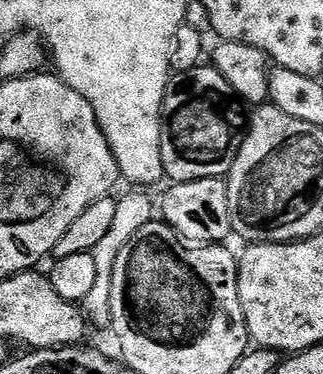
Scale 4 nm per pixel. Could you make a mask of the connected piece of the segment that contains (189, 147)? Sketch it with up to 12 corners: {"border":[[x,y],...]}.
{"border":[[212,66],[165,93],[173,184],[228,177],[247,105]]}

